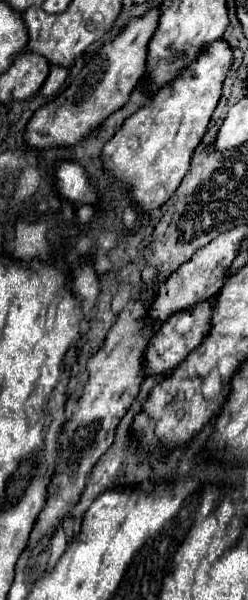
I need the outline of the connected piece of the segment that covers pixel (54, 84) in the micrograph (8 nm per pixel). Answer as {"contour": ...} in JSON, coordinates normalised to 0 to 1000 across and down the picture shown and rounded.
{"contour":[[[210,110],[210,113],[202,113],[202,123],[194,123],[185,137],[177,137],[177,143],[161,147],[161,160],[185,160],[185,163],[194,163],[194,160],[218,160],[218,157],[242,150],[242,143],[258,140],[266,123],[274,123],[266,113]]]}

